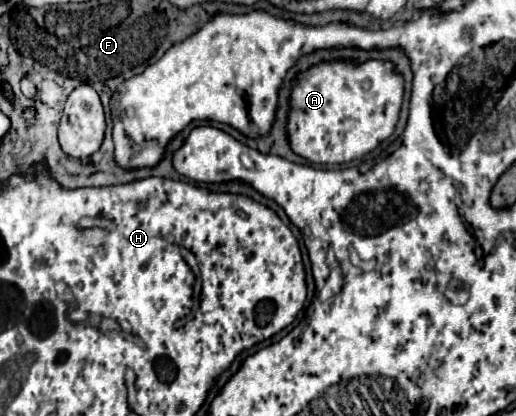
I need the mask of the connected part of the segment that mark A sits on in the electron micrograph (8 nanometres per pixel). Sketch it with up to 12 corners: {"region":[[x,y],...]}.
{"region":[[388,60],[318,62],[292,80],[292,152],[362,158],[394,132]]}

